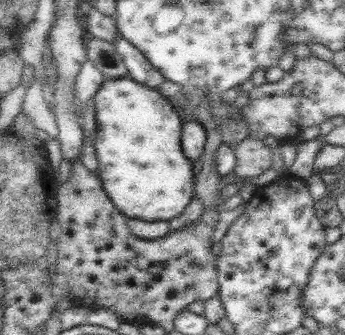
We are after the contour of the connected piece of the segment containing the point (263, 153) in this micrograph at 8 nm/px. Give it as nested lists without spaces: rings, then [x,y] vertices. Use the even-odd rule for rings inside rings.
[[[247,137],[234,146],[237,177],[242,180],[258,178],[272,168],[272,149],[263,140]]]

